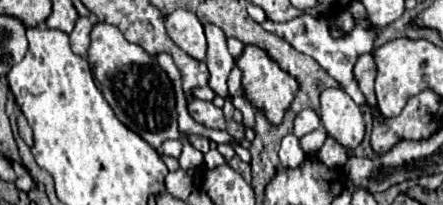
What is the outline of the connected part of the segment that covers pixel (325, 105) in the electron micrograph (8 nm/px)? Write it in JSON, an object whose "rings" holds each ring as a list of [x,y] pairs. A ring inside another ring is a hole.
{"rings":[[[324,89],[320,95],[320,119],[326,133],[348,153],[364,139],[364,119],[360,107],[344,89]]]}

